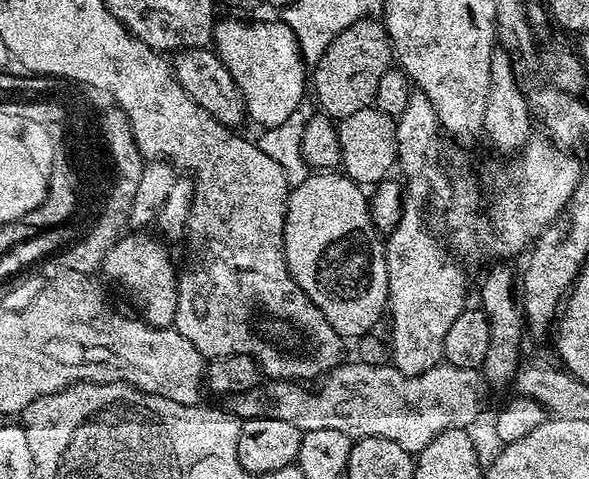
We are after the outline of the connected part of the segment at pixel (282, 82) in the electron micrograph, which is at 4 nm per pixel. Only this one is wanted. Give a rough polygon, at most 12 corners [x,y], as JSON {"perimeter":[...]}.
{"perimeter":[[220,19],[213,47],[247,117],[277,128],[310,74],[282,20]]}

